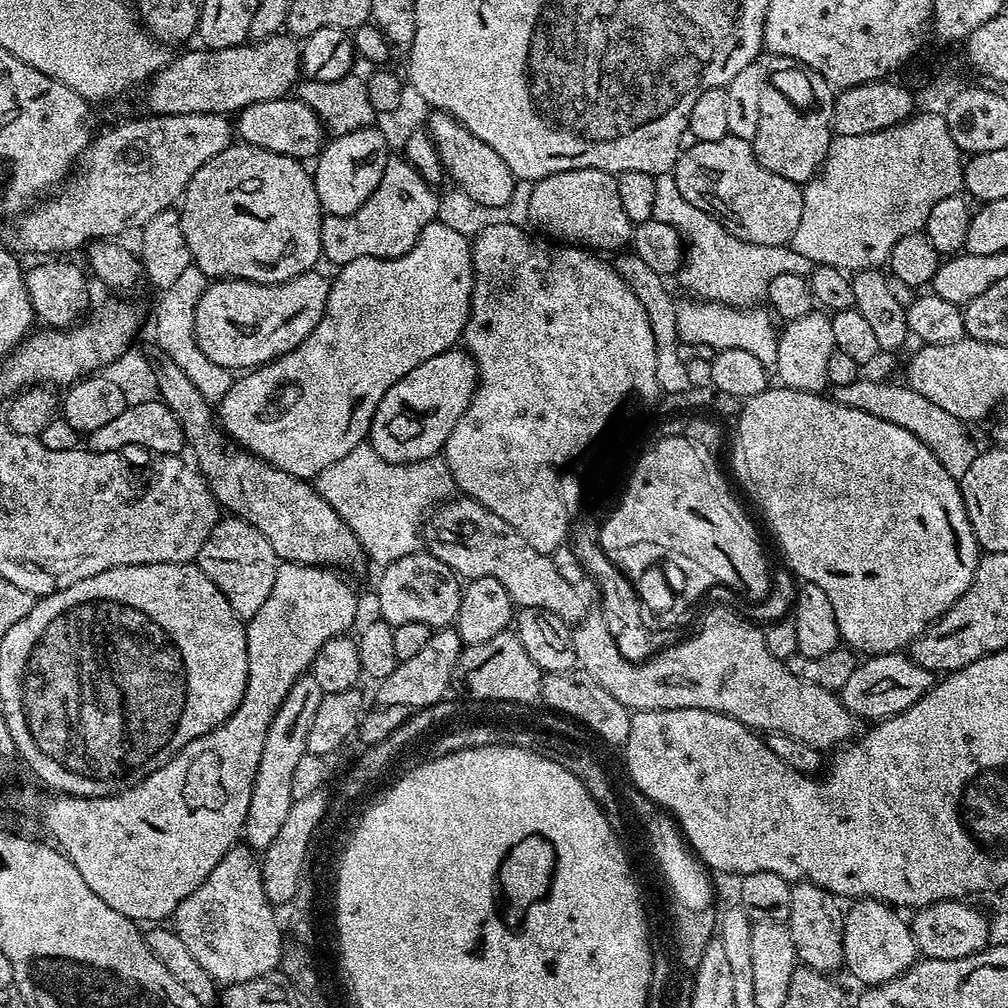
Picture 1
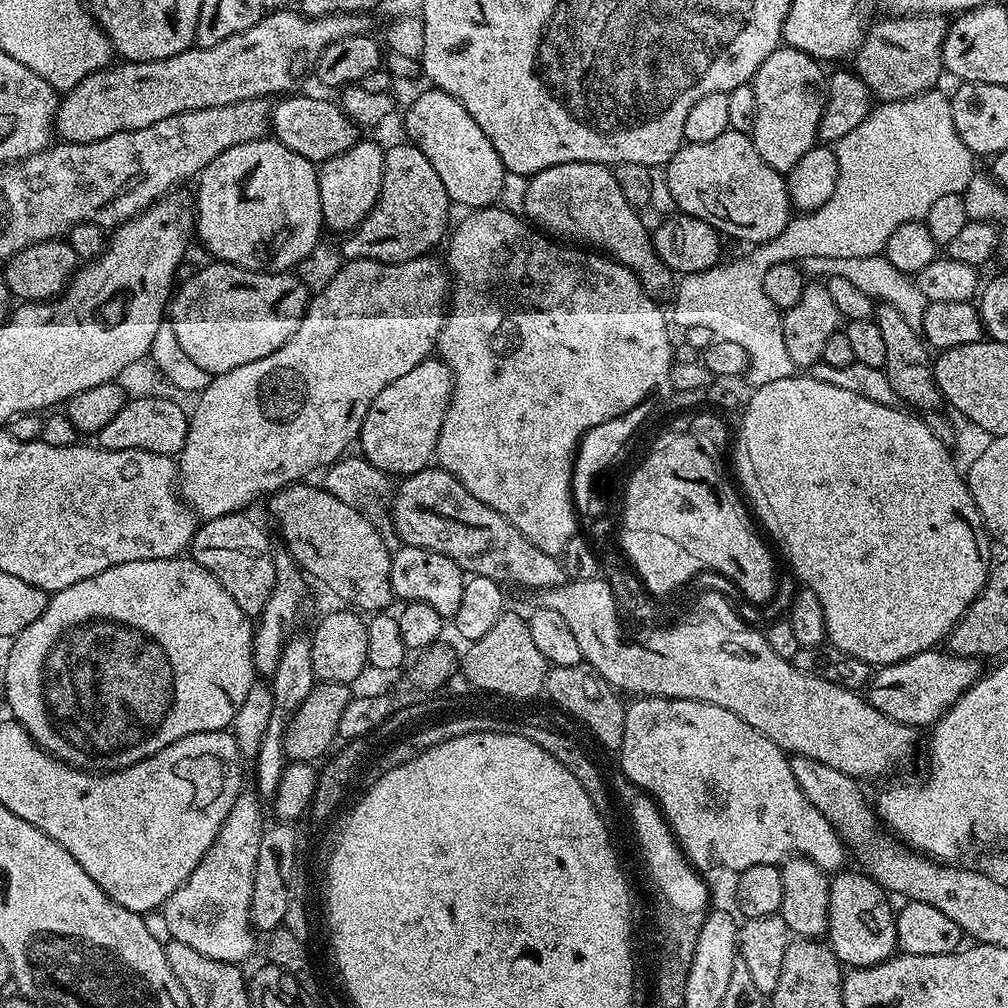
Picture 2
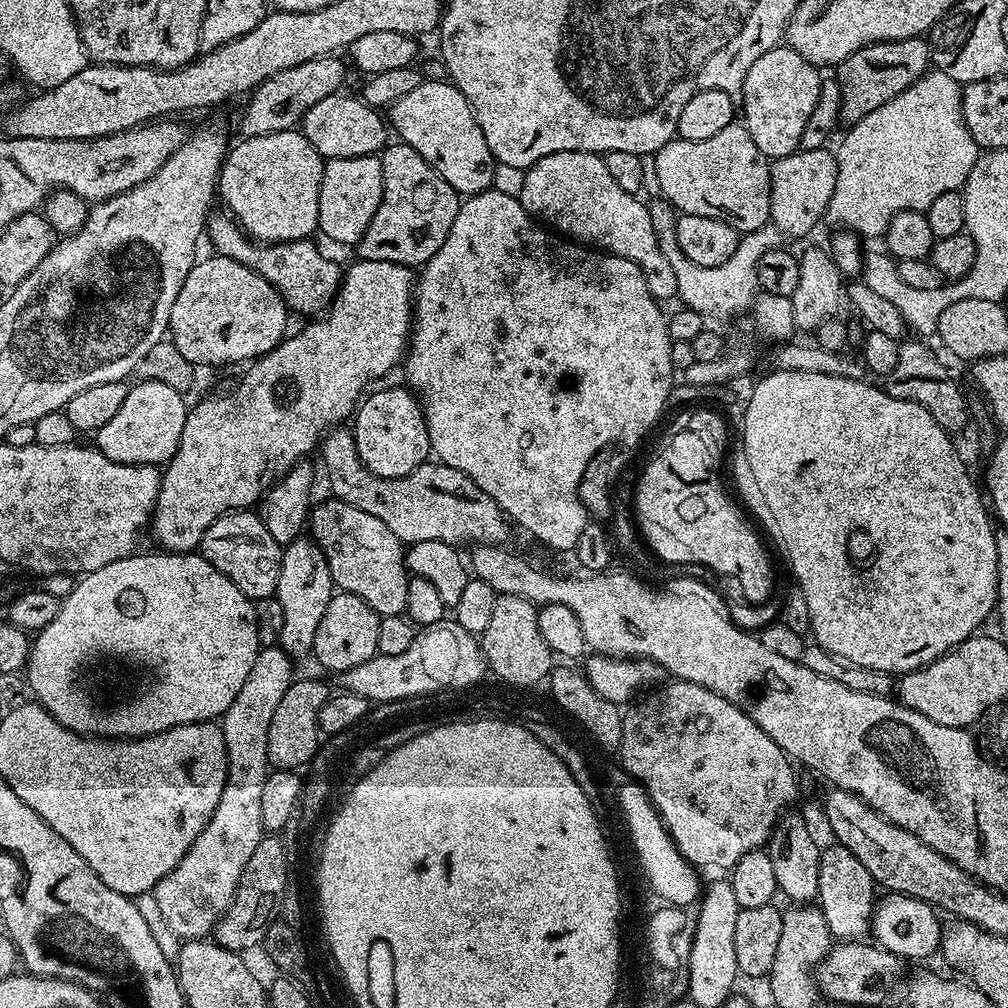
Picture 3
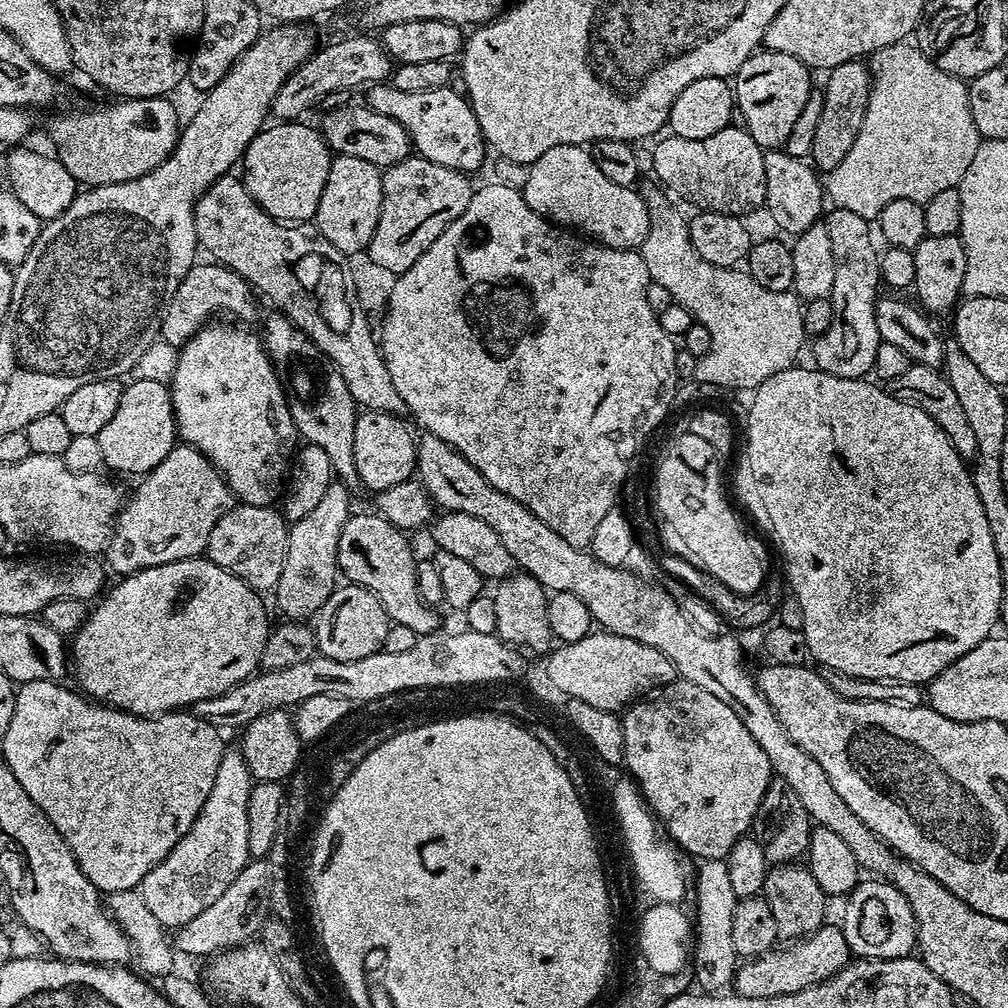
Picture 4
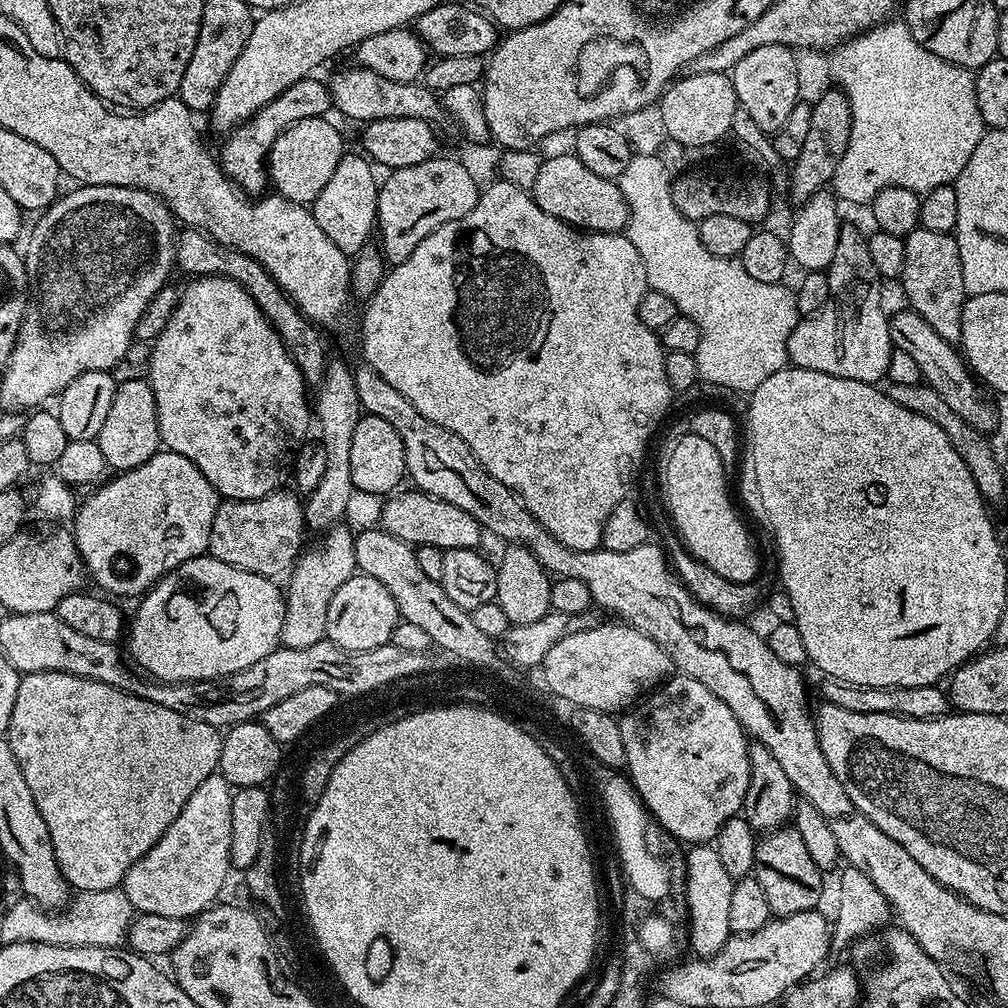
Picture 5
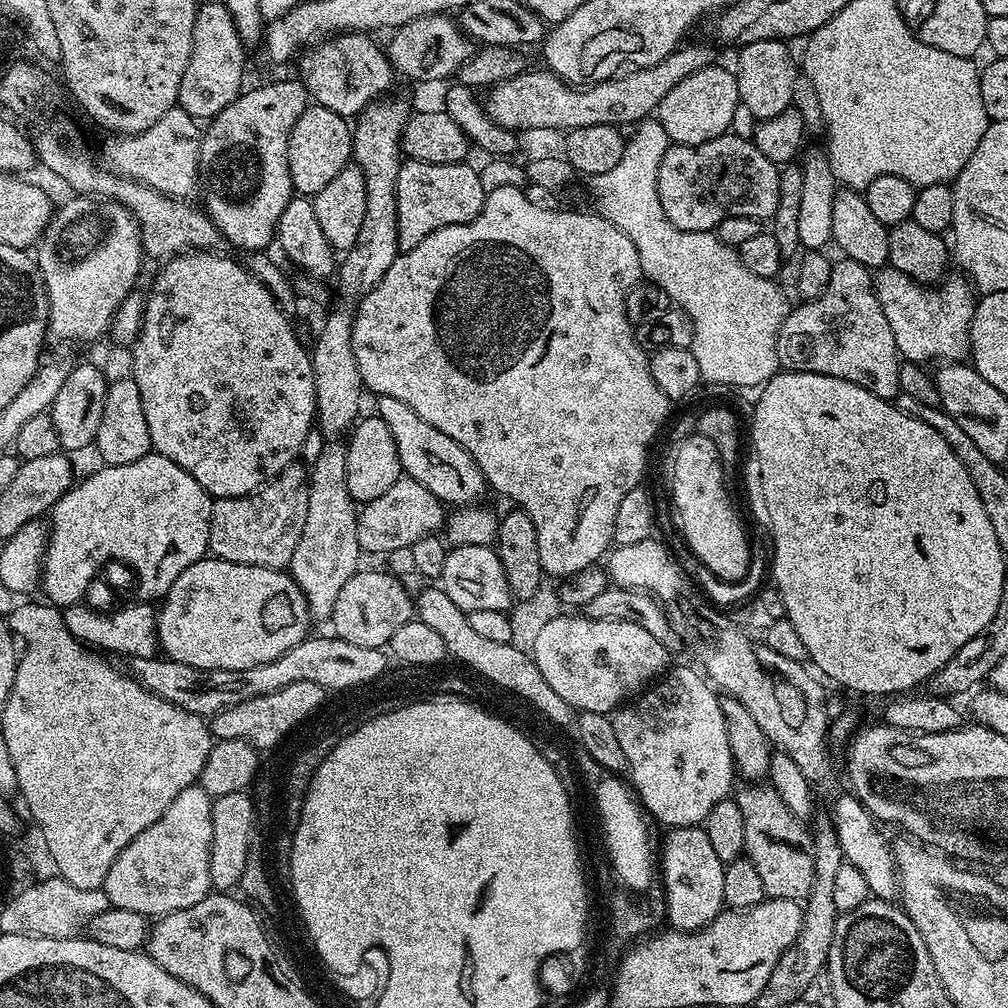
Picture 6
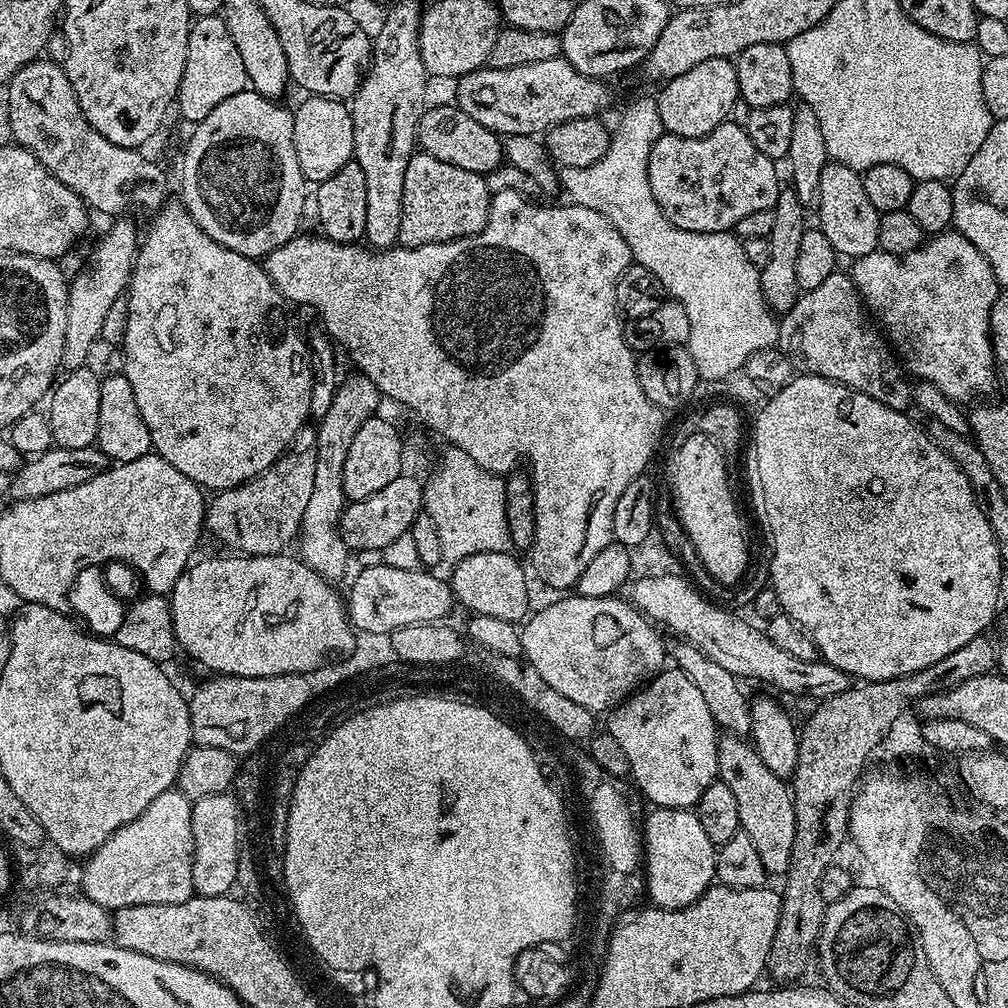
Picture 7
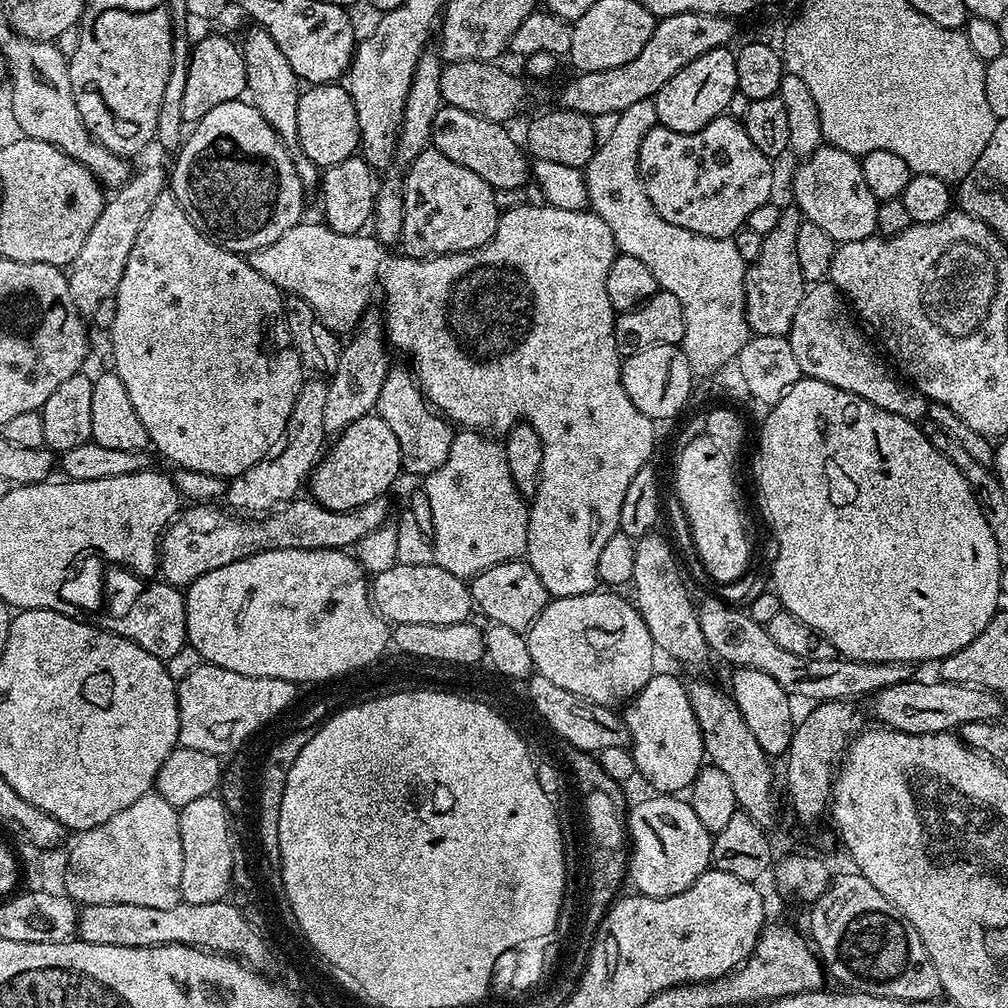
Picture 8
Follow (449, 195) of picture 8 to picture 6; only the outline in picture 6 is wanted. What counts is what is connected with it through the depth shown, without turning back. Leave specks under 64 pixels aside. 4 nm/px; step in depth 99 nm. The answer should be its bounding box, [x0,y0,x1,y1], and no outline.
[396,159,486,252]

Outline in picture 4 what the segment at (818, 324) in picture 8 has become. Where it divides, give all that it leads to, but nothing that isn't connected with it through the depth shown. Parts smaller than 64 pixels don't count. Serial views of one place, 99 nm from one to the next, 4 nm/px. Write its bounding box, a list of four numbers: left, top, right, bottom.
[814,207,882,379]

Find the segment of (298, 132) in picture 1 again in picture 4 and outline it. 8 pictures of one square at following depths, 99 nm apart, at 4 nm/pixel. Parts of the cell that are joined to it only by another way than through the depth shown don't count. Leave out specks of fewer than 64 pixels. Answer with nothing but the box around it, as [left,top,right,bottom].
[322,103,413,170]

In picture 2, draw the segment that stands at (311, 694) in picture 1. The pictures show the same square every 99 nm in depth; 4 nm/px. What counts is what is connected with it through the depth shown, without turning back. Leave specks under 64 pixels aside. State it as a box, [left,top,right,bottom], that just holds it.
[254,635,318,798]

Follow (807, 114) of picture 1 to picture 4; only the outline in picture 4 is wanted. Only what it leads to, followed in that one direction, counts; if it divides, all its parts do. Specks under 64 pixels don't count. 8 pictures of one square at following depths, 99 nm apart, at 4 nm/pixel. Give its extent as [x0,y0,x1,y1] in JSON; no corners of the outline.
[734,50,814,149]

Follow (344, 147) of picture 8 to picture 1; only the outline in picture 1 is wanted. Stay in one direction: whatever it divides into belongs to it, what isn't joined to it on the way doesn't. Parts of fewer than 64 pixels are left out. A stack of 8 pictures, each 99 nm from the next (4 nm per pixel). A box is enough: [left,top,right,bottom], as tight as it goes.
[178,142,322,284]

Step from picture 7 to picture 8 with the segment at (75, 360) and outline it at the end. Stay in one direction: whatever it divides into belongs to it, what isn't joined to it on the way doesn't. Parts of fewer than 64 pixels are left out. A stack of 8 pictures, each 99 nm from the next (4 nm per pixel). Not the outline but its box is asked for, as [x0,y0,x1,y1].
[67,168,166,314]

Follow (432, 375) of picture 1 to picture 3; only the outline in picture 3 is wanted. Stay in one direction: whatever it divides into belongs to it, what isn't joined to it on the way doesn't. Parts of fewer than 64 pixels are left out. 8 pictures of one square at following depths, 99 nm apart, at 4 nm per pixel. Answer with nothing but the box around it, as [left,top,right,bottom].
[351,387,432,480]

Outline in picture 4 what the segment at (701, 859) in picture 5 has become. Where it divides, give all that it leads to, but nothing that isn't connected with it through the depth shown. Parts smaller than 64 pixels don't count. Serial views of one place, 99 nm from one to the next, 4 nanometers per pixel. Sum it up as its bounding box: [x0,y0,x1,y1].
[694,860,738,994]

